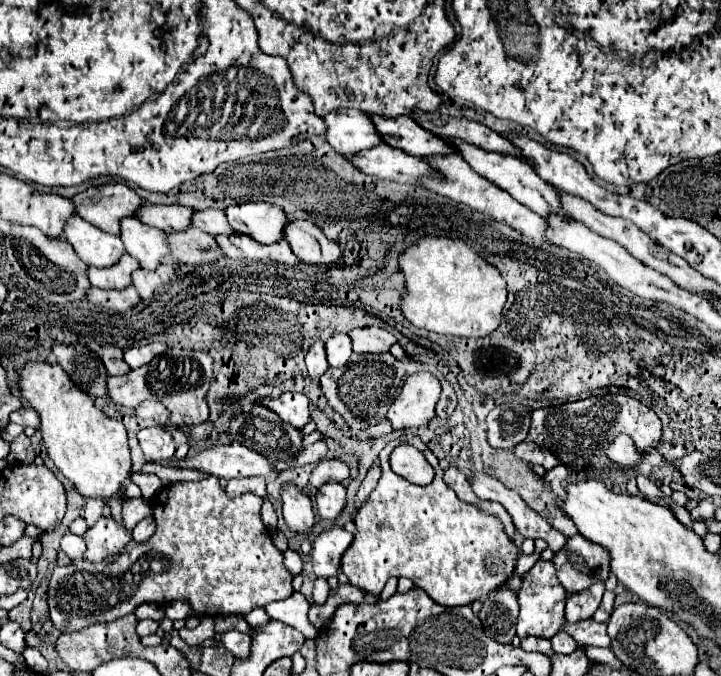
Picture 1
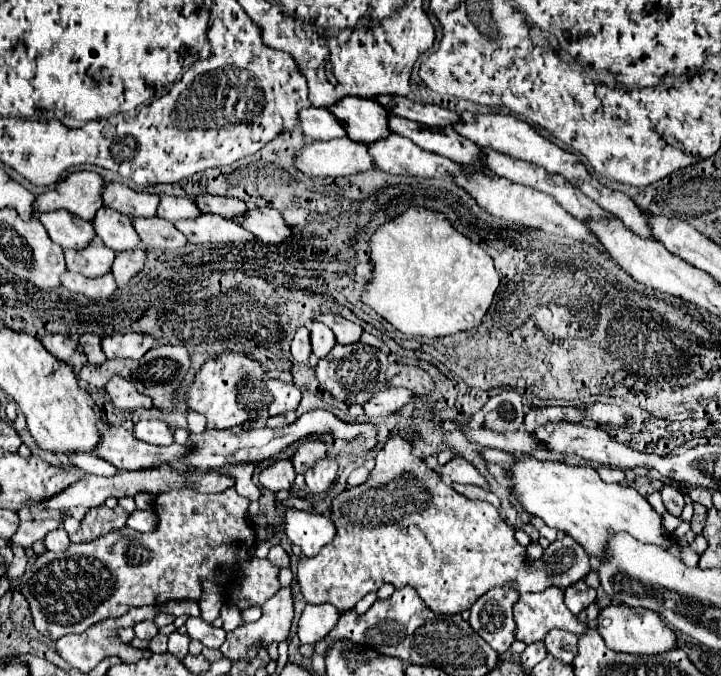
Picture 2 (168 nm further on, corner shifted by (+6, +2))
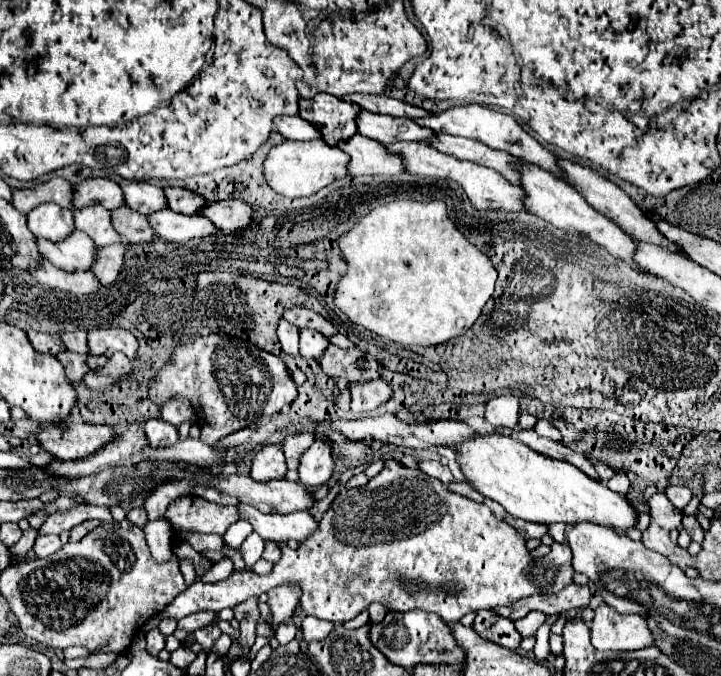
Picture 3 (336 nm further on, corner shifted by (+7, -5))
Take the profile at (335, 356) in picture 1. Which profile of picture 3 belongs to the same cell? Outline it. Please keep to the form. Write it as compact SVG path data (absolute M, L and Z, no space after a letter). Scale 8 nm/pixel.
M301 329L301 345L299 351L303 357L309 359L319 359L325 351L325 347L329 345L329 339L325 339L321 333L313 331L313 329Z

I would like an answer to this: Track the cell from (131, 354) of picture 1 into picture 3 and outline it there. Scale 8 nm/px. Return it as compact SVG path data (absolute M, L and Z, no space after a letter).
M95 329L89 333L89 355L111 357L121 351L133 361L137 357L137 349L137 339L125 329Z

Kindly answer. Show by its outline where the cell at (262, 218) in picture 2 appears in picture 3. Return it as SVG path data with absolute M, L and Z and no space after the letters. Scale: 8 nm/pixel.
M227 199L219 203L209 203L205 211L201 211L219 231L237 233L249 229L253 221L253 209L241 199Z

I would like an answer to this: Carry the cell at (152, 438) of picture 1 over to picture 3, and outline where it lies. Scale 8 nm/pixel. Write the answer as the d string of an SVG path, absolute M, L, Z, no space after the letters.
M151 419L143 425L145 429L145 435L147 435L147 441L151 447L167 447L167 445L173 445L177 443L179 435L177 435L177 429L161 419Z

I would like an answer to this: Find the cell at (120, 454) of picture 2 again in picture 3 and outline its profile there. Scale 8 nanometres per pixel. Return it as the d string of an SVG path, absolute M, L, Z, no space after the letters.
M69 421L69 427L65 427L65 431L57 431L57 427L41 427L35 435L39 439L39 445L53 453L57 459L73 461L85 459L109 445L117 437L117 431L109 425Z

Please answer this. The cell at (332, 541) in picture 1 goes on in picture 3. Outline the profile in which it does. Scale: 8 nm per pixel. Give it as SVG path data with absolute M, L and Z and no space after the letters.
M239 505L239 515L241 519L247 519L253 525L253 531L265 541L303 543L319 529L319 523L307 511L293 511L289 515L263 515L251 505Z

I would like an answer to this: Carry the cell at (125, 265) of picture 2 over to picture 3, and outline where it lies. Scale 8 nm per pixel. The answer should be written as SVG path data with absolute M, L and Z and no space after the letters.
M125 245L103 247L97 251L97 263L93 265L93 273L97 275L97 279L101 279L101 285L111 285L117 281L123 269L123 257Z

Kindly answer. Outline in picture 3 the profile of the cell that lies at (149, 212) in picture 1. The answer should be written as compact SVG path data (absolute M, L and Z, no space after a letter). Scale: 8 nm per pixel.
M87 179L75 187L77 187L77 207L99 203L105 209L115 211L127 205L119 183L115 183L113 179Z

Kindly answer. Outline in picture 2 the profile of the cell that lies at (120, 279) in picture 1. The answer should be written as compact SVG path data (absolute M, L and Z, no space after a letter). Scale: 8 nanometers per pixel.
M94 236L94 240L90 242L90 246L80 248L80 250L64 250L64 258L66 258L66 268L70 272L78 272L82 276L88 278L98 278L102 274L108 274L114 262L114 250L106 248L102 244L102 240L98 240L98 236Z

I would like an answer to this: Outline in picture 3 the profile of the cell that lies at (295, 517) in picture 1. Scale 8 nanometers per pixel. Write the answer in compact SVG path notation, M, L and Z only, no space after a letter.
M265 445L255 457L251 465L251 479L255 481L271 481L285 479L287 463L279 445Z

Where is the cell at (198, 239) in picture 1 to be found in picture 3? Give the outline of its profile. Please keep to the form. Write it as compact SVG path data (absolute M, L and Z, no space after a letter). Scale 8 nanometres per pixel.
M119 207L113 211L113 227L121 235L123 245L139 245L139 243L151 243L157 239L157 233L149 225L147 217L133 211L131 207Z

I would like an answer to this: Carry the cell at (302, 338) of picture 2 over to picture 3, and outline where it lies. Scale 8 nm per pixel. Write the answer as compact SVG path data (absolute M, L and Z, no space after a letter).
M281 319L279 327L277 327L277 335L279 335L283 351L287 355L299 355L299 329L297 327L293 327L291 323Z

